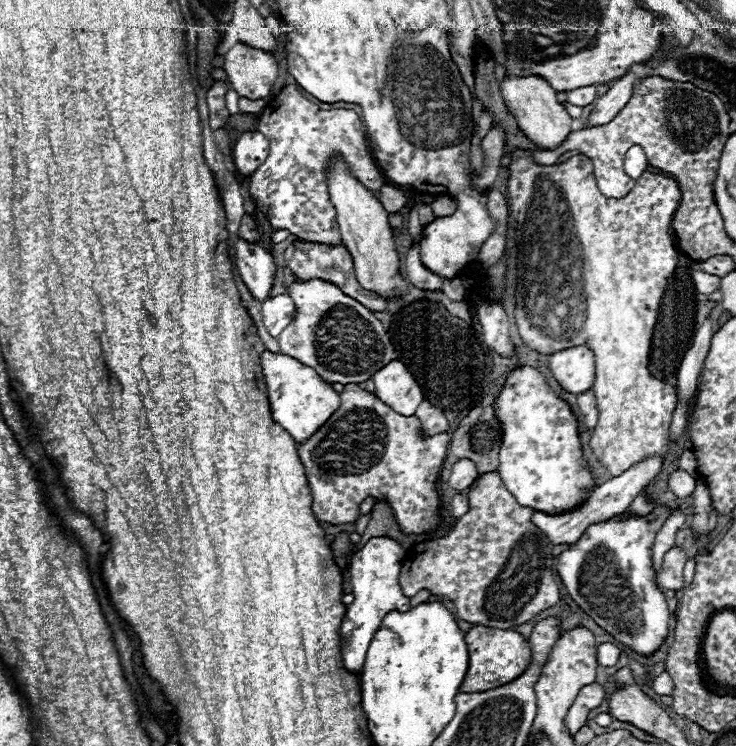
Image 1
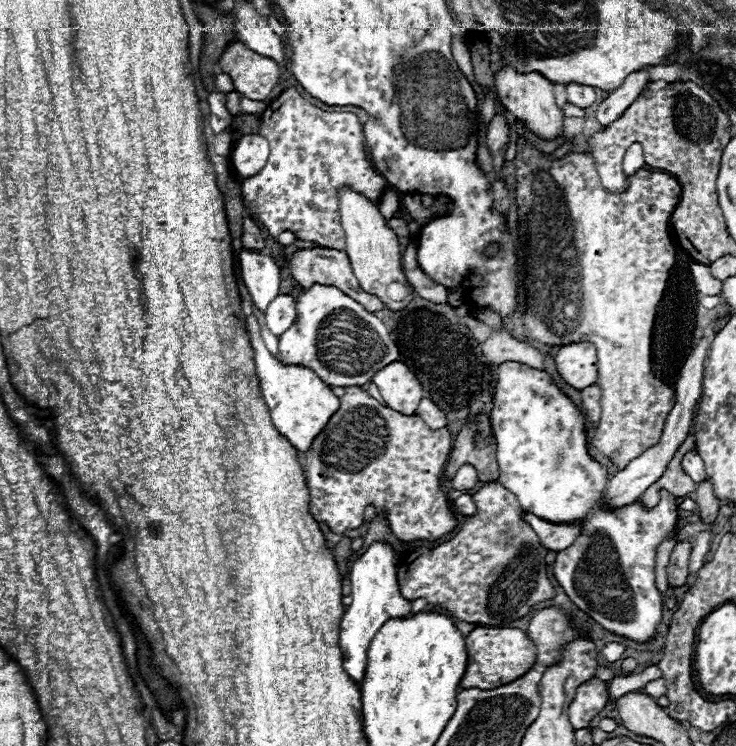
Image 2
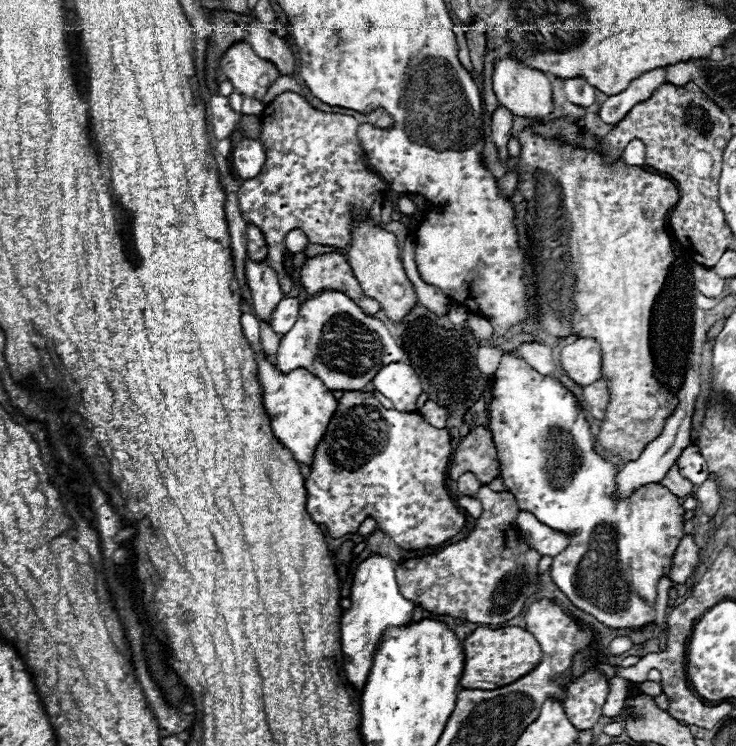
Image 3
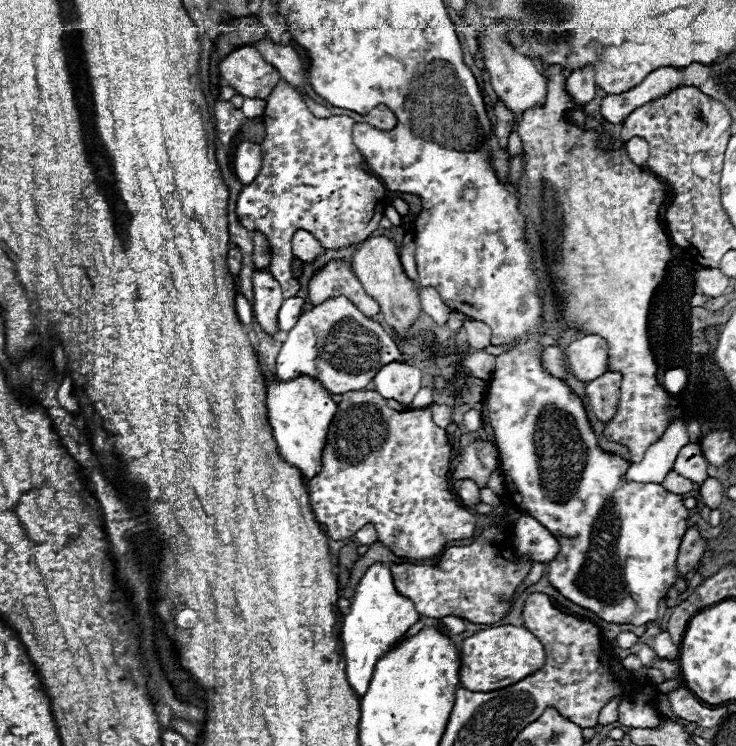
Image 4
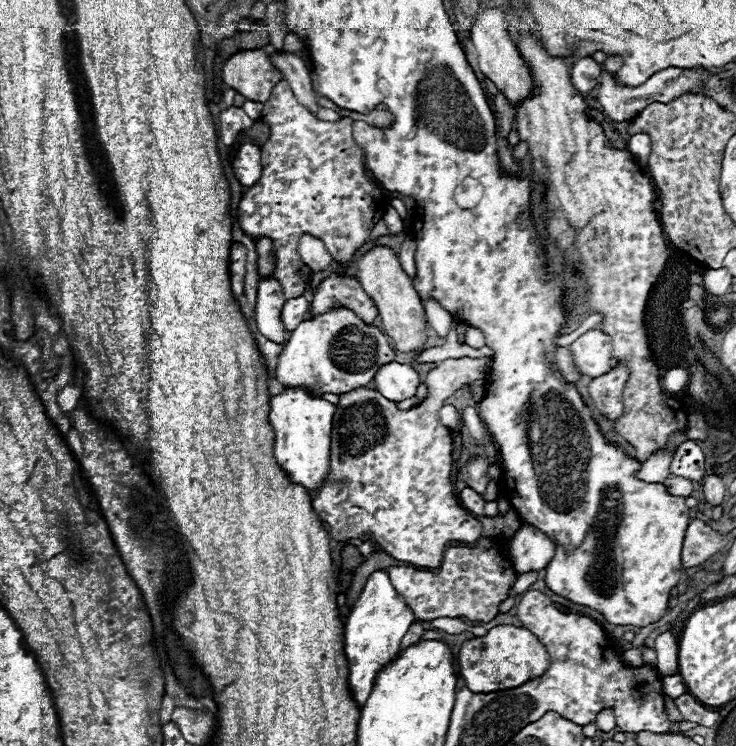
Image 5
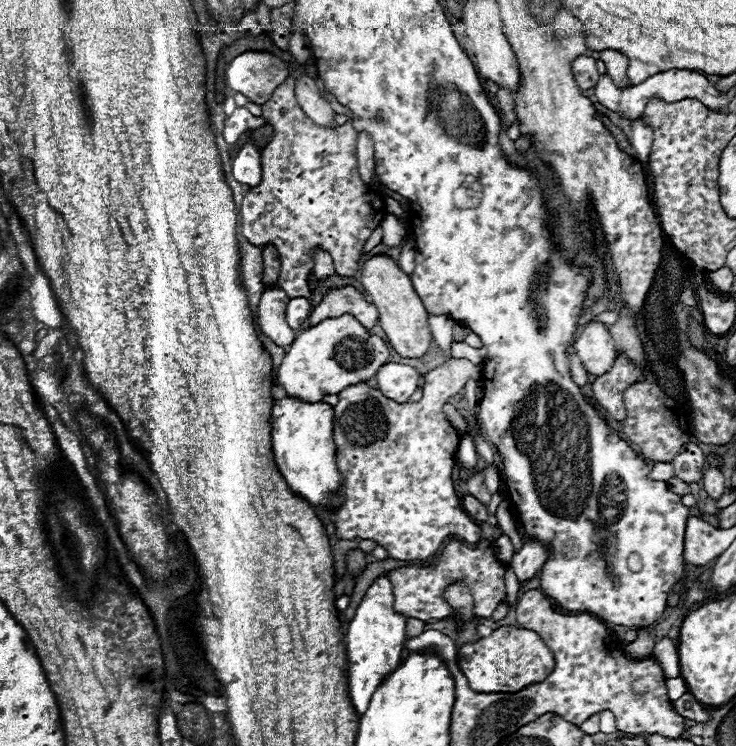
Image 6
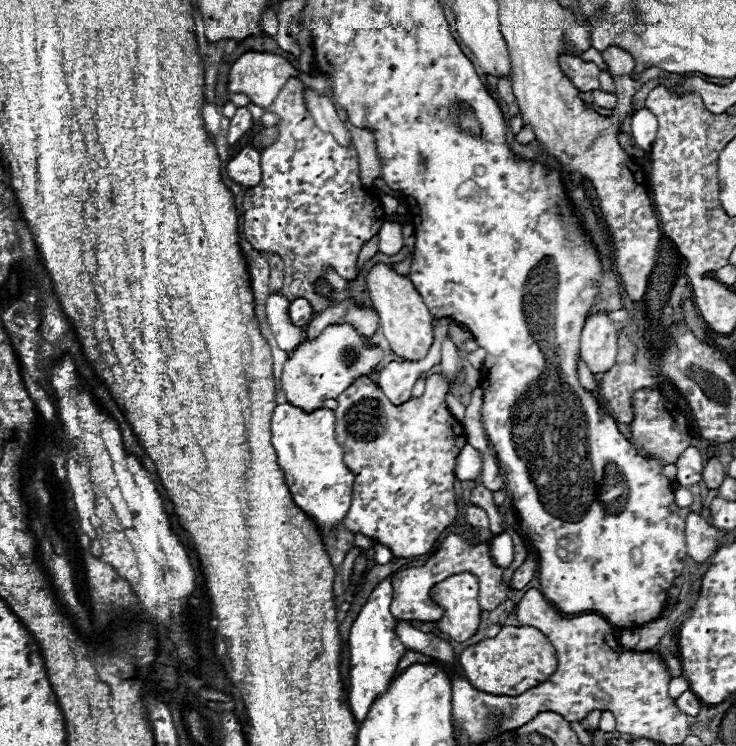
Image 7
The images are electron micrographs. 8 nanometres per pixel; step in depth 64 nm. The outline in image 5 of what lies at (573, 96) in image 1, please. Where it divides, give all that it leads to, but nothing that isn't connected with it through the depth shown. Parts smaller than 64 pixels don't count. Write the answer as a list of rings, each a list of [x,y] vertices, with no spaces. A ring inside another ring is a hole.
[[[580,58],[580,60],[576,60],[576,64],[570,70],[572,84],[576,86],[576,90],[582,96],[586,96],[598,84],[600,72],[602,70],[600,70],[600,64],[596,60],[592,60],[592,58]]]

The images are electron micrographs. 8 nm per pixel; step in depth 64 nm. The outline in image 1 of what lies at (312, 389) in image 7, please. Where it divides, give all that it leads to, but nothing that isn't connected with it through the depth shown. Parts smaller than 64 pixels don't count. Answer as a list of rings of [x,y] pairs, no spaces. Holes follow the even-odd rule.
[[[324,280],[300,282],[288,286],[288,296],[296,304],[292,324],[278,336],[280,354],[314,368],[328,384],[360,384],[374,372],[396,360],[396,350],[382,322],[358,300],[346,296],[338,286]]]

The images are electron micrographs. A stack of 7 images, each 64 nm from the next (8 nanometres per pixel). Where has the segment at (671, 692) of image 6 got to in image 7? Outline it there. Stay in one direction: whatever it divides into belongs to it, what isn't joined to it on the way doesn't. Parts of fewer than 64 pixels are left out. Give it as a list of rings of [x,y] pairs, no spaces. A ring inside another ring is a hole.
[[[676,676],[676,678],[672,678],[670,680],[670,696],[676,700],[680,694],[684,694],[686,690],[690,690],[690,686],[688,686],[688,682],[686,682],[686,678],[684,676]]]

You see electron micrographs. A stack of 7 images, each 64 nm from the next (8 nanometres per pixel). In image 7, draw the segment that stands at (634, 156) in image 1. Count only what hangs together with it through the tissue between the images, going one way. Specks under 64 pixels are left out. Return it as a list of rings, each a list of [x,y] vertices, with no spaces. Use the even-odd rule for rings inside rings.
[[[642,108],[632,116],[632,140],[640,150],[644,152],[650,150],[656,130],[658,130],[658,120],[650,110]]]

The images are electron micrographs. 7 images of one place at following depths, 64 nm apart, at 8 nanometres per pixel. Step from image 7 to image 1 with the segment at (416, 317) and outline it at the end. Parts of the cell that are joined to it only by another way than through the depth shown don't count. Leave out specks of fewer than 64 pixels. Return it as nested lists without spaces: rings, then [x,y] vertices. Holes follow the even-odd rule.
[[[336,162],[334,170],[328,176],[328,188],[332,204],[338,212],[338,226],[344,240],[344,246],[348,248],[354,272],[364,290],[376,292],[386,300],[398,300],[402,294],[406,294],[408,282],[400,276],[400,258],[396,252],[396,238],[388,224],[388,214],[384,212],[380,200],[366,190],[346,168],[344,162]]]

